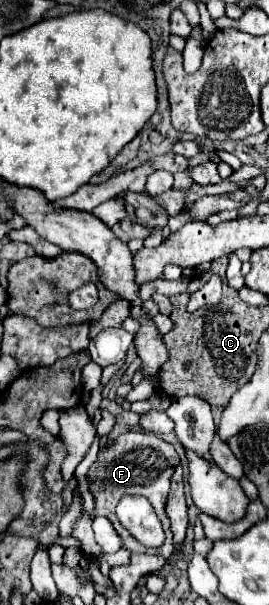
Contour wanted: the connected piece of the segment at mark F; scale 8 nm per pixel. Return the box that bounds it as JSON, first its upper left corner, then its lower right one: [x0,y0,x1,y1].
[90,431,180,559]

